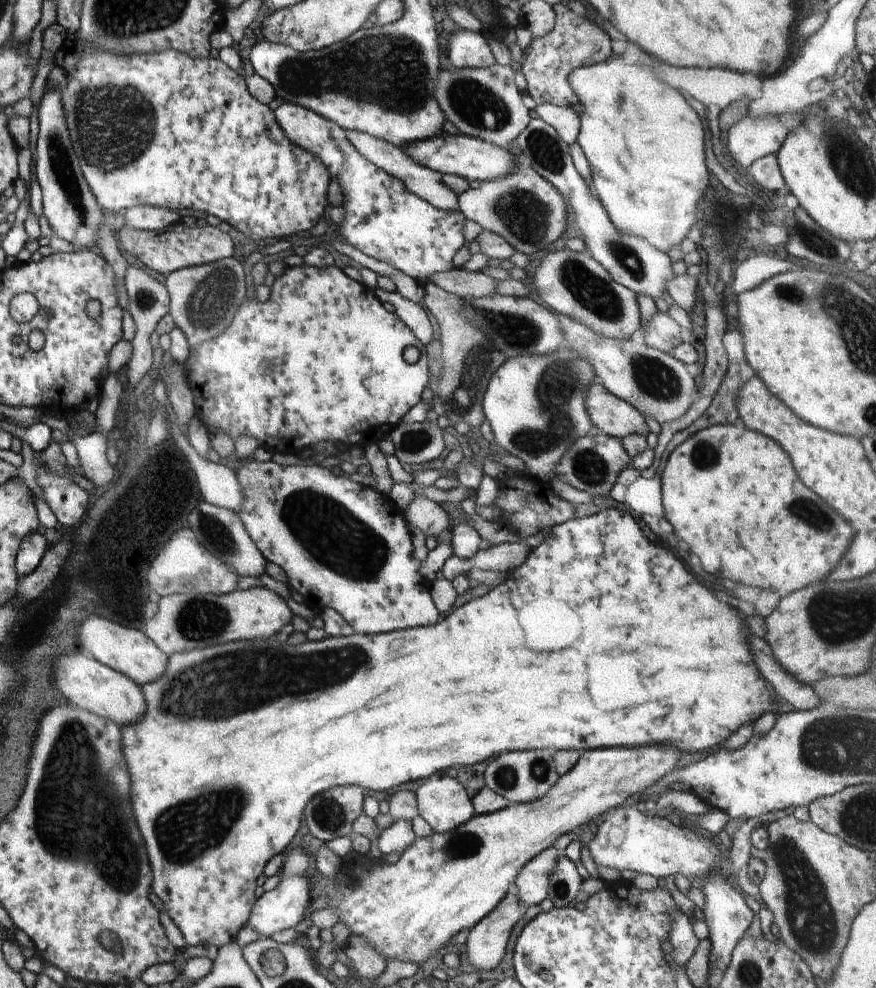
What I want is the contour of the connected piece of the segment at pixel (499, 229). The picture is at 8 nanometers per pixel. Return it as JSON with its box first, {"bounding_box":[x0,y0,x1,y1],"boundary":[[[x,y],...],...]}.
{"bounding_box":[458,162,567,257],"boundary":[[[514,162],[514,170],[504,176],[490,182],[484,182],[478,188],[468,189],[458,195],[458,210],[466,220],[478,222],[485,231],[498,234],[511,244],[515,251],[523,252],[529,257],[536,255],[538,251],[546,251],[549,245],[557,241],[567,230],[567,201],[548,180],[542,178],[535,170],[526,164]]]}

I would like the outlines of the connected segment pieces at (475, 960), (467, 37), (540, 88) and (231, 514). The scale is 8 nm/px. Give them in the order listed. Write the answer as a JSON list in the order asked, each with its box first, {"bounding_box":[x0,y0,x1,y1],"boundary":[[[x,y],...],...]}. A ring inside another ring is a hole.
[{"bounding_box":[466,890,524,970],"boundary":[[[513,890],[490,914],[470,929],[466,941],[468,962],[476,970],[494,970],[506,954],[510,934],[516,922],[524,916],[524,907]]]},{"bounding_box":[448,29,496,68],"boundary":[[[456,29],[448,40],[448,60],[450,66],[458,68],[488,68],[496,60],[490,51],[483,33]]]},{"bounding_box":[521,4,613,107],"boundary":[[[554,4],[555,12],[554,28],[543,37],[535,37],[531,40],[530,50],[525,55],[525,61],[521,65],[522,73],[526,78],[528,94],[537,105],[548,103],[561,107],[571,107],[580,104],[578,96],[574,94],[568,76],[572,70],[583,66],[594,66],[600,62],[612,60],[613,52],[611,40],[592,20],[589,20],[578,7],[566,4]]]},{"bounding_box":[188,502,267,578],"boundary":[[[204,502],[202,506],[194,508],[194,512],[188,516],[188,524],[198,539],[198,544],[202,548],[206,548],[210,554],[214,554],[220,562],[224,562],[234,574],[258,578],[265,573],[267,563],[265,558],[260,550],[254,546],[242,520],[233,510]]]}]

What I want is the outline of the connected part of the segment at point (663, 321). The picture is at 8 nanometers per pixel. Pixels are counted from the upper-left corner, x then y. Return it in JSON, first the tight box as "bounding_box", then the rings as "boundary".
{"bounding_box":[644,312,683,355],"boundary":[[[657,312],[646,324],[644,340],[649,347],[670,355],[676,346],[683,343],[680,338],[680,331],[680,326],[669,314]]]}

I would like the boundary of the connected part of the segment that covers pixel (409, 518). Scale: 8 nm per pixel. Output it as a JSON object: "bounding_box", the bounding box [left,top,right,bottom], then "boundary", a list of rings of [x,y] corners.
{"bounding_box":[403,496,454,537],"boundary":[[[414,496],[403,515],[409,528],[419,528],[426,537],[437,537],[454,528],[444,508],[424,496]]]}

